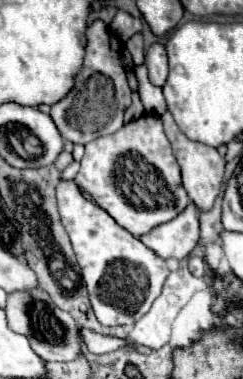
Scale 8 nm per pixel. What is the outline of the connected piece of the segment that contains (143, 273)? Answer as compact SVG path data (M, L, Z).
M61 180L57 184L57 204L97 320L103 326L137 322L149 312L153 300L161 294L163 282L169 274L165 260L121 228L103 208L87 200L73 180Z

